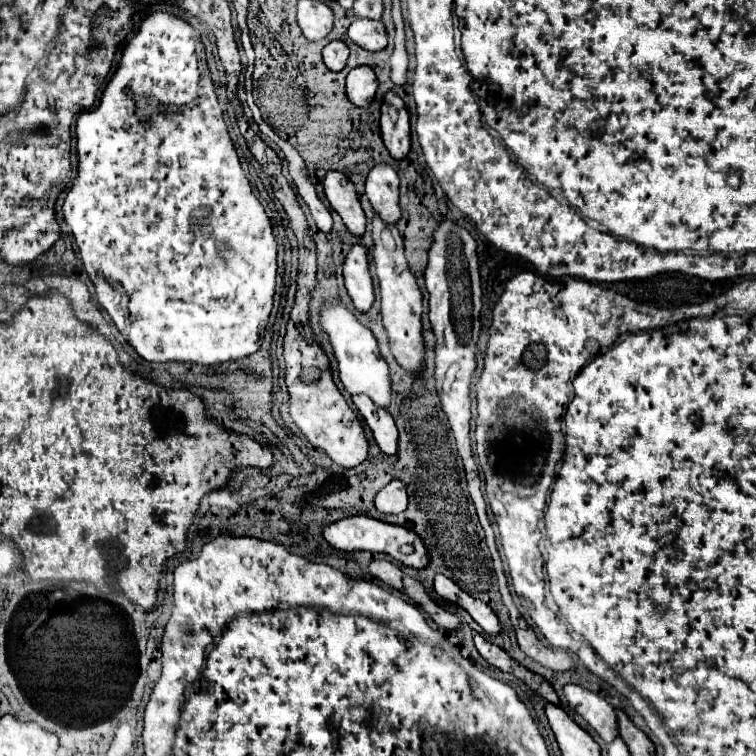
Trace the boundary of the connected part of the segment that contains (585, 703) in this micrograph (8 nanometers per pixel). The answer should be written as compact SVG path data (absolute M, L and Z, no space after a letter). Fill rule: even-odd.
M565 684L563 694L569 702L569 706L587 720L587 724L609 744L617 738L617 716L609 702L605 702L595 692L577 686L577 684Z

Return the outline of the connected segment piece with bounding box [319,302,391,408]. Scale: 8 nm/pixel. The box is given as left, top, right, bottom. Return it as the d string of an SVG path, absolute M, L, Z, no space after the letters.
M327 302L319 312L319 326L329 336L333 354L339 362L339 378L349 394L367 394L377 406L387 406L391 400L391 378L383 356L379 354L377 340L369 328L365 328L353 312L341 302Z

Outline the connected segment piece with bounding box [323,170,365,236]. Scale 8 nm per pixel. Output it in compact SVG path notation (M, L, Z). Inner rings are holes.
M329 170L323 180L323 188L331 208L343 218L347 230L355 236L361 236L365 232L365 214L361 210L353 182L343 172Z

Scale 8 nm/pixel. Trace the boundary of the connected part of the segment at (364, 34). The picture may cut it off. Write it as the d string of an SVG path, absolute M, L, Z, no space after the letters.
M357 18L349 26L347 36L357 46L361 46L363 50L369 50L369 52L377 52L377 50L383 50L387 46L387 34L385 34L385 28L383 28L381 20Z

